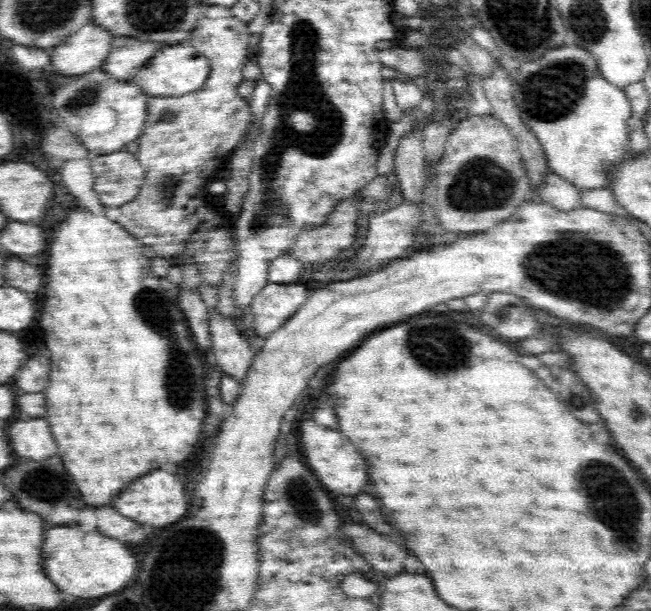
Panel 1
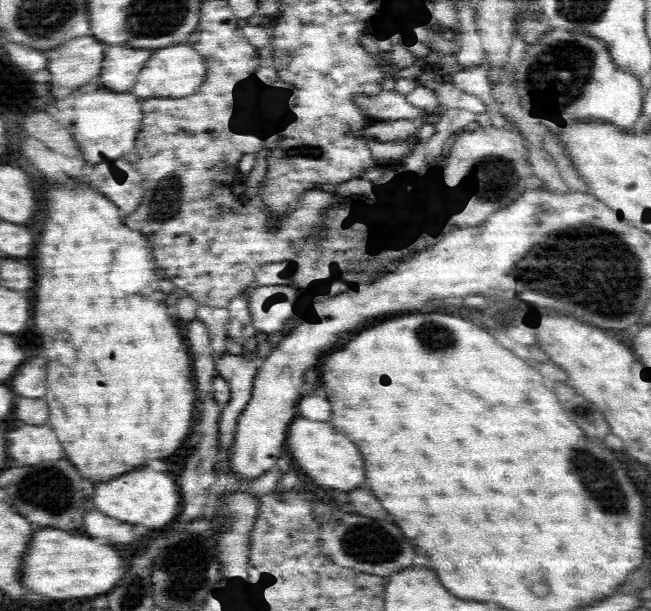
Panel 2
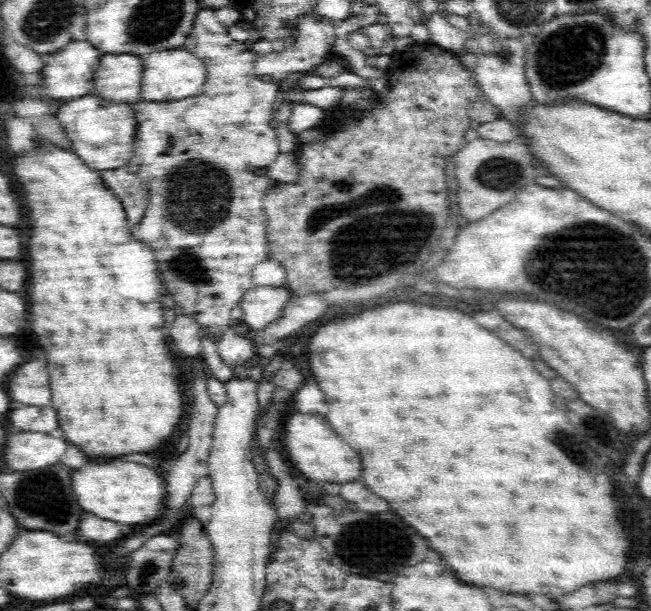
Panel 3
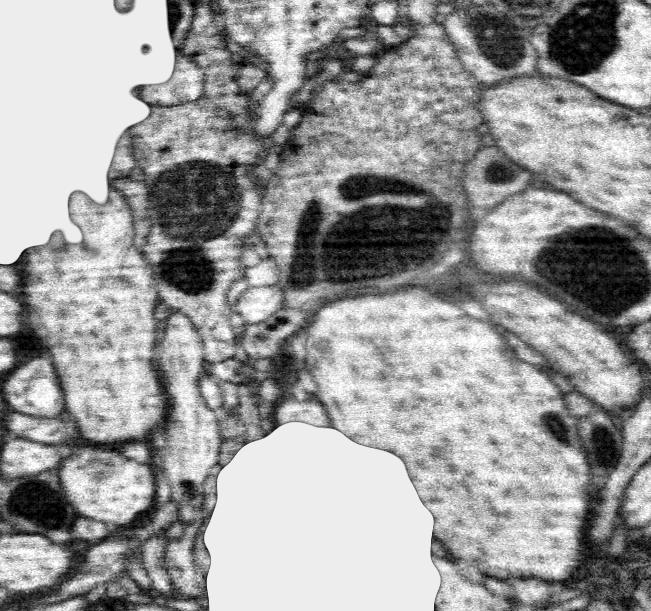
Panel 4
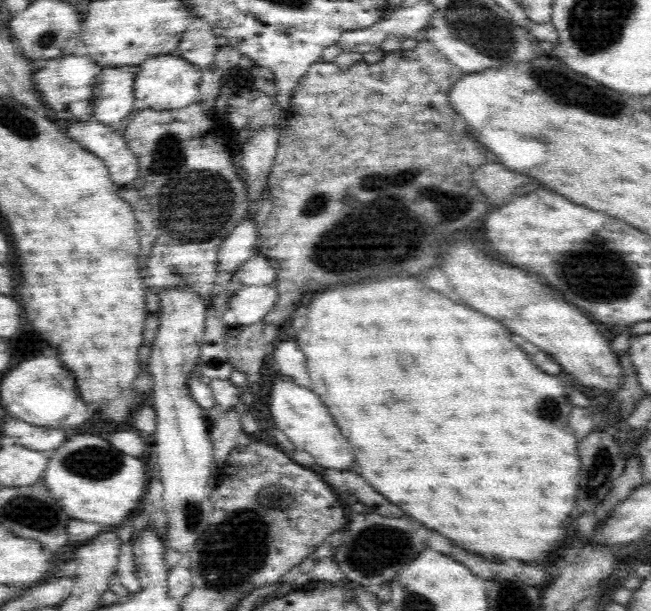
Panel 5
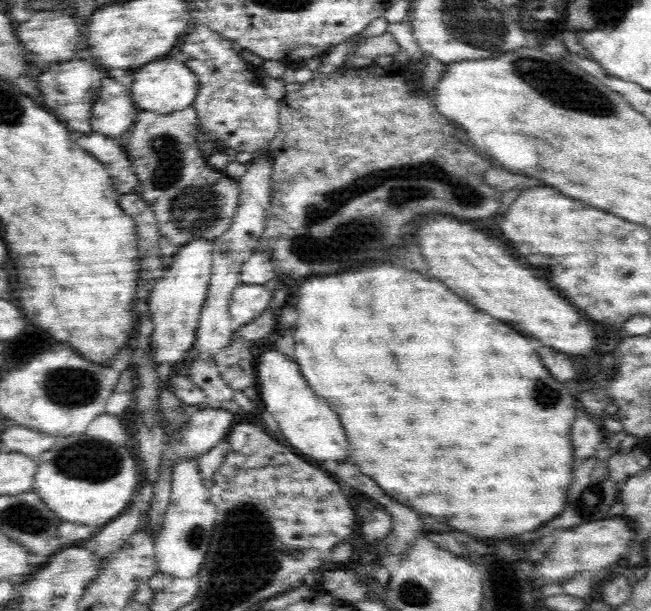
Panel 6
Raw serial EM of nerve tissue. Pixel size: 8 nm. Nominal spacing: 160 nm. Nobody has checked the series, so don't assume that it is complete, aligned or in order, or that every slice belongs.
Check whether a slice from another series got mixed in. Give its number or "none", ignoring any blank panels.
none

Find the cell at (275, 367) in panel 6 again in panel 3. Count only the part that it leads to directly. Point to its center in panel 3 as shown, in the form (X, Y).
(321, 454)

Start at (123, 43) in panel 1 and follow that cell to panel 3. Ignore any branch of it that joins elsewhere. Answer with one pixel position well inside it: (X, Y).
(119, 77)

